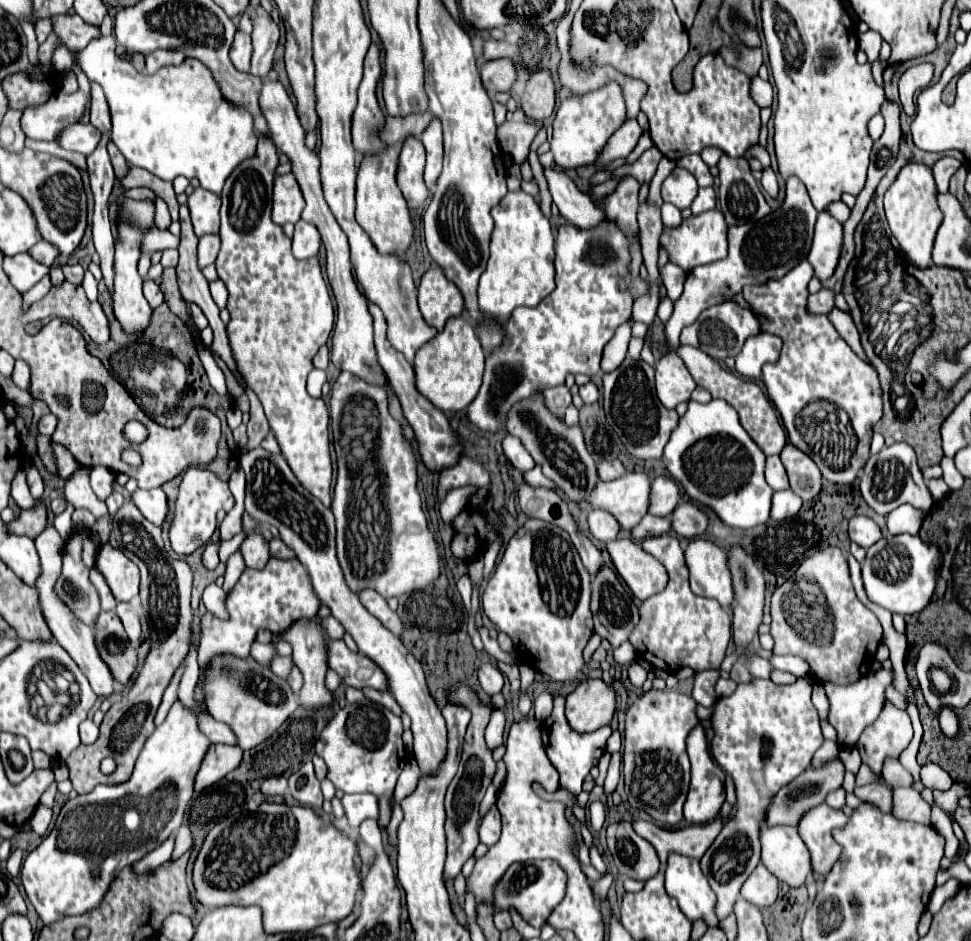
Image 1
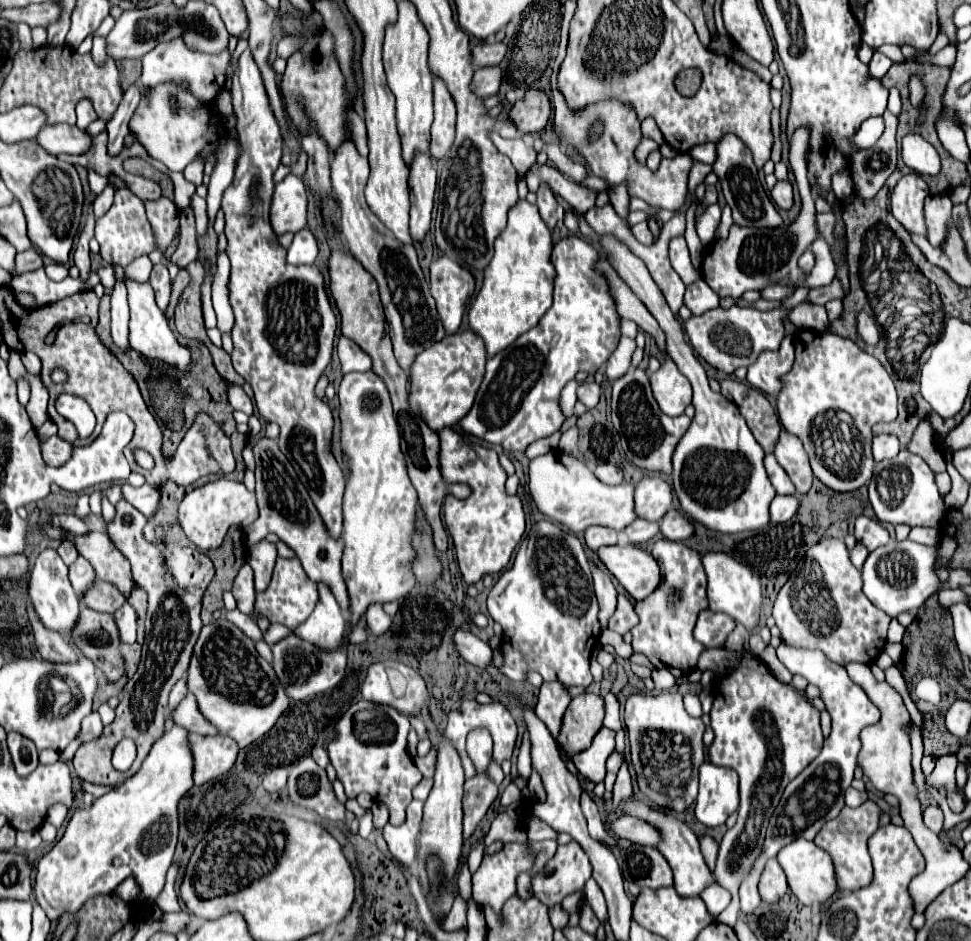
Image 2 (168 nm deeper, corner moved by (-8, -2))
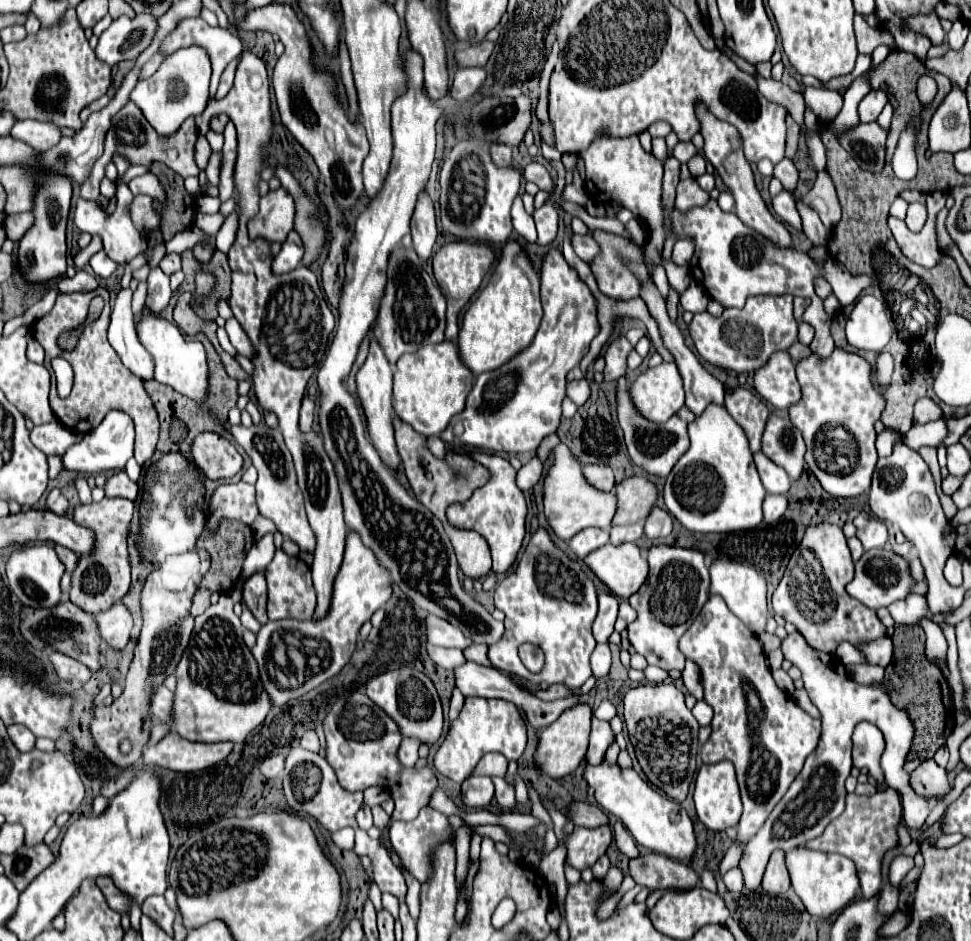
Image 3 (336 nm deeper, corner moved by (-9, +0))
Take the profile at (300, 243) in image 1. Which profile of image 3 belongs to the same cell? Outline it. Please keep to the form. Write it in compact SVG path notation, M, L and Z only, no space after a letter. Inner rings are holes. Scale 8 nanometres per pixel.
M291 231L281 247L281 253L273 261L273 273L289 273L299 267L301 253L305 253L305 249L301 249L301 239L297 237L297 233Z

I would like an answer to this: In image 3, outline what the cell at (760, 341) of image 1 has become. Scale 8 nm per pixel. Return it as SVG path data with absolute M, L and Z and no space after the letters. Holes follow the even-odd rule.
M787 351L773 353L773 357L769 357L769 361L755 371L753 385L757 393L777 409L787 409L801 397L795 377L795 361Z

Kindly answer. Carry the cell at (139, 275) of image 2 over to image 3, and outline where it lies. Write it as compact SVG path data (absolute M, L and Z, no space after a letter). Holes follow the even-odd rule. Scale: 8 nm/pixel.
M103 251L95 253L95 255L91 257L89 265L91 265L91 269L93 269L93 273L95 273L95 275L105 277L105 279L107 279L111 273L115 273L115 271L119 269L119 265L117 265L115 261L111 261Z

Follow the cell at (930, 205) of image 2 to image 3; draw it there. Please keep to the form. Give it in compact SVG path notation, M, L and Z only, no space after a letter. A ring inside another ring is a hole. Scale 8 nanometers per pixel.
M911 203L905 223L911 231L921 231L925 225L925 217L927 217L927 207L923 203Z

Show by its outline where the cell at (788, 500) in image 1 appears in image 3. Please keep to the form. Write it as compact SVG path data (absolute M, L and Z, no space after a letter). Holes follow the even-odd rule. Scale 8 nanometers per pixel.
M767 495L763 501L763 515L765 523L777 521L787 511L787 497L785 495Z

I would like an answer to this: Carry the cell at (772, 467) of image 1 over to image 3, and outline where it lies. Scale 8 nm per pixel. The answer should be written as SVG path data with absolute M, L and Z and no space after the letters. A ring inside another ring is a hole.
M755 453L753 457L755 457L755 465L757 465L757 471L761 475L761 481L767 493L785 495L791 487L789 475L779 465L773 465L773 461L769 461L769 457L765 457L763 453Z

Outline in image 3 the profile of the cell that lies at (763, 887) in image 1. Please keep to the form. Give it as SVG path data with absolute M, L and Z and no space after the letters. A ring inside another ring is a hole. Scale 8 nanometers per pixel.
M775 851L769 859L767 873L763 877L763 891L777 895L777 893L787 891L789 887L791 887L791 883L789 883L789 873L785 867L785 853Z

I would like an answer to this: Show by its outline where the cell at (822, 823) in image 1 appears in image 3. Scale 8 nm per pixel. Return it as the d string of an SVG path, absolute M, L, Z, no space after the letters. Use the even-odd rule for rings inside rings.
M895 789L877 791L871 797L865 795L847 795L847 809L843 815L833 819L833 823L825 829L825 833L813 841L809 841L809 849L829 851L849 857L857 867L857 877L861 883L861 895L865 899L873 897L881 887L881 859L887 849L897 845L897 823L901 821L901 801Z

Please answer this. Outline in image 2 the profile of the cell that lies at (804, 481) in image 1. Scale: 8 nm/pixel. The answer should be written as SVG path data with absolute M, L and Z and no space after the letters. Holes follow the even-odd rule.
M782 429L780 437L774 445L774 457L782 465L782 469L788 473L788 477L792 479L796 493L800 493L800 495L808 493L808 489L812 487L814 475L812 475L808 455L804 453L800 439Z

